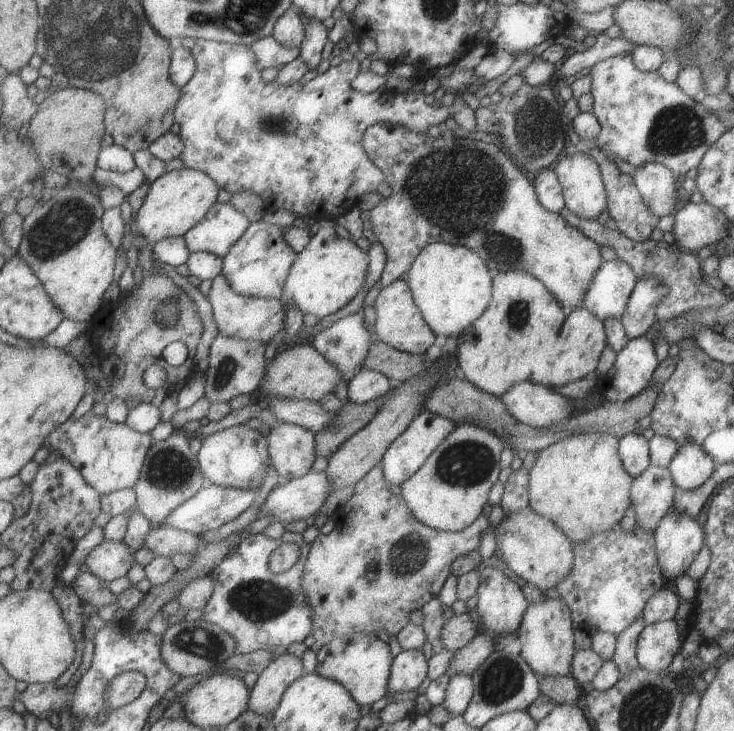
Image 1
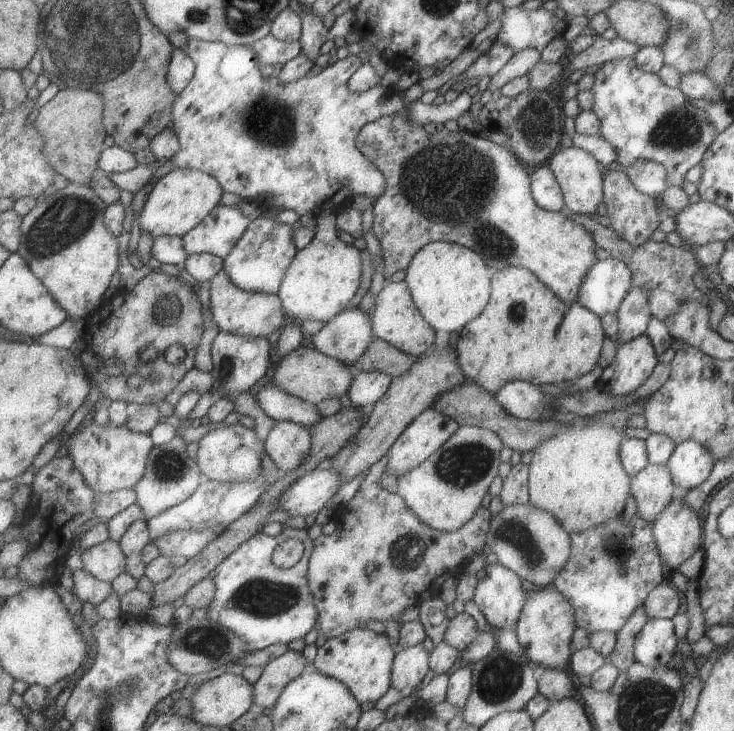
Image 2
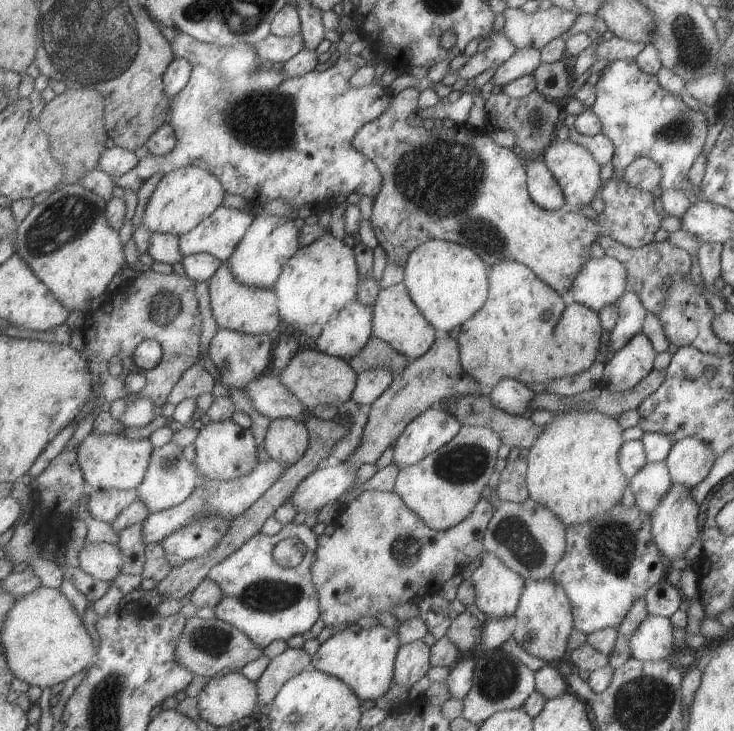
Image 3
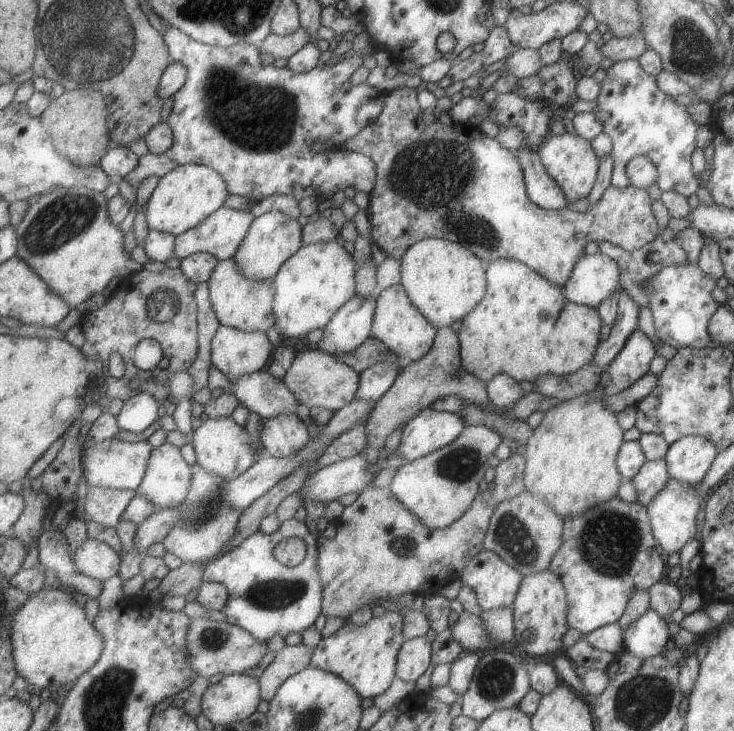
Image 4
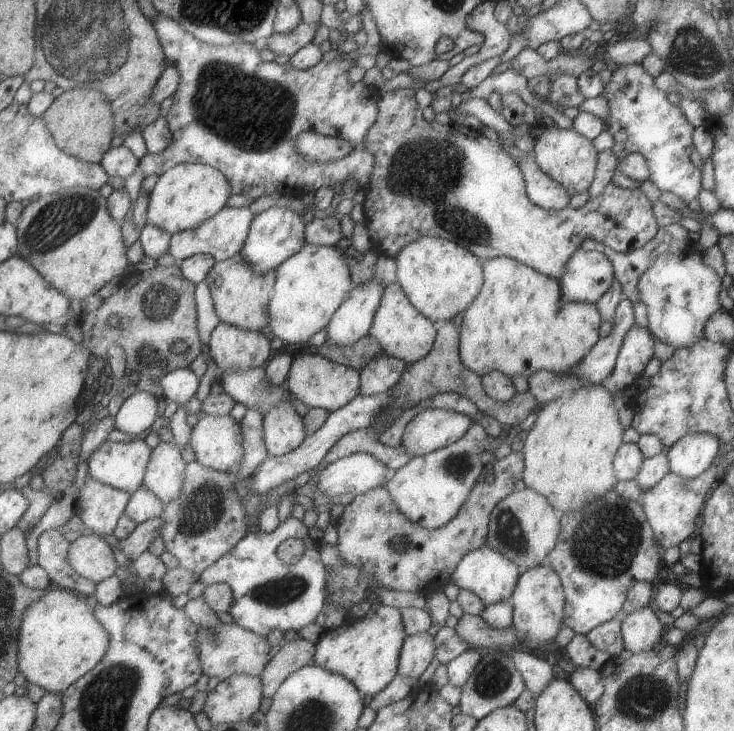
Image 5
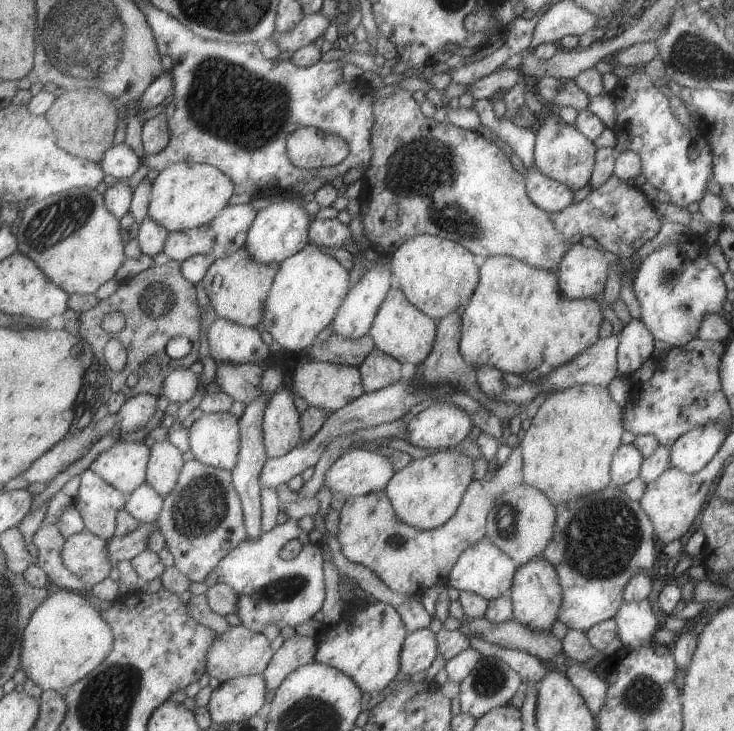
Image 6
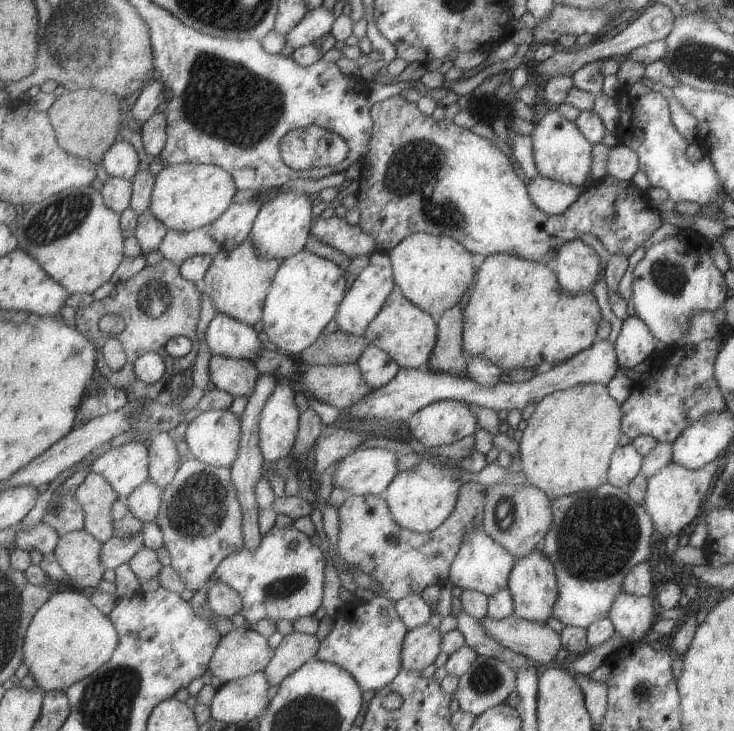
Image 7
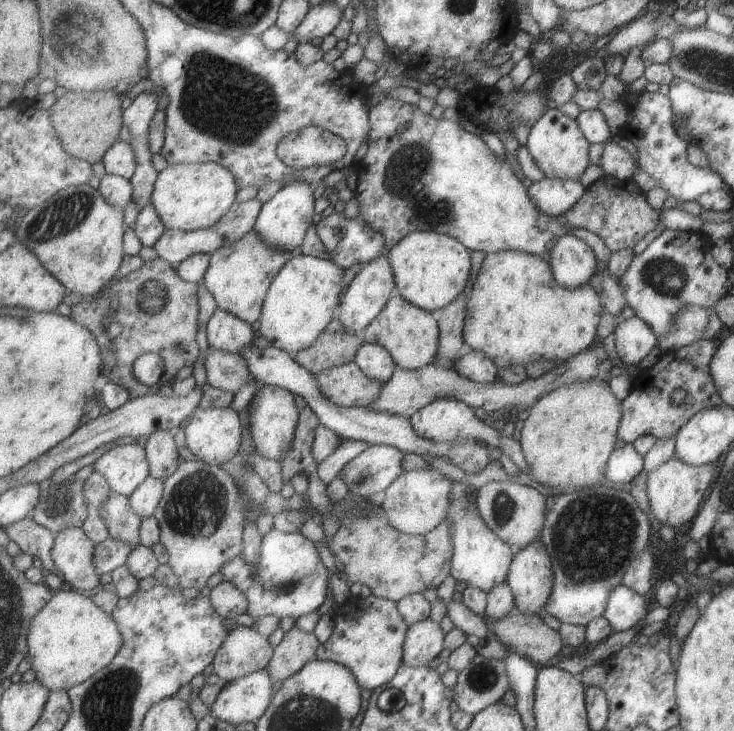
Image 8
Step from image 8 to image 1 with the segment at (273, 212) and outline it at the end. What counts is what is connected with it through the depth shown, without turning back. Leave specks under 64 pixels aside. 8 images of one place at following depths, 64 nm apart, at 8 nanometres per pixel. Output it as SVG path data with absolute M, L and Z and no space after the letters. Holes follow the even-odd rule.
M267 222L251 223L241 240L224 257L223 274L231 283L231 288L243 296L282 300L291 267L298 253L285 240L285 232L279 226Z

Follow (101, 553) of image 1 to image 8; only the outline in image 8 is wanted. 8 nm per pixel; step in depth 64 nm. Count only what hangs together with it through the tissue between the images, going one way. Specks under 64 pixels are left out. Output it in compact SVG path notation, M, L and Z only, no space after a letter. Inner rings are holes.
M68 528L57 533L53 558L64 586L90 595L101 587L95 570L95 545L83 528Z

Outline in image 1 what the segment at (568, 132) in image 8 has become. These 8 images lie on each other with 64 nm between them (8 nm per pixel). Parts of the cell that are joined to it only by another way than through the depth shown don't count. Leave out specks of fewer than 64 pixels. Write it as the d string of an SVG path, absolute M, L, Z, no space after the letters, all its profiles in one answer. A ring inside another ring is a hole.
M587 153L561 154L554 172L564 198L564 206L581 220L597 220L607 208L607 194L599 166Z

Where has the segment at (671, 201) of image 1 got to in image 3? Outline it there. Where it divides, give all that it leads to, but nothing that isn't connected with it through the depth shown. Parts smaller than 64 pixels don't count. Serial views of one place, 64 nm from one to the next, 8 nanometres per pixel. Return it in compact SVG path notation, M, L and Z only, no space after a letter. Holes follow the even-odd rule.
M639 157L623 168L622 178L629 186L651 193L659 188L661 170L649 158Z

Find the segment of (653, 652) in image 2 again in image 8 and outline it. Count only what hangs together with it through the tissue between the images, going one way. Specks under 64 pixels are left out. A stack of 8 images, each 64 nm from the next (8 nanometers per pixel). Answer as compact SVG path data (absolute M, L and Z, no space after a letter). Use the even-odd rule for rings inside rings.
M619 584L607 596L603 617L615 631L629 630L645 618L649 609L643 595Z

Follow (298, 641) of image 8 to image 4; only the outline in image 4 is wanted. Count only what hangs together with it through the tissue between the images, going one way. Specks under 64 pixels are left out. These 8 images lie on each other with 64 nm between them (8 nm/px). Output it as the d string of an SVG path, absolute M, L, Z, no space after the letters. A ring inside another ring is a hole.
M304 642L295 646L287 645L276 653L274 660L259 677L263 700L270 703L291 676L311 665L313 654L313 648L309 648Z

